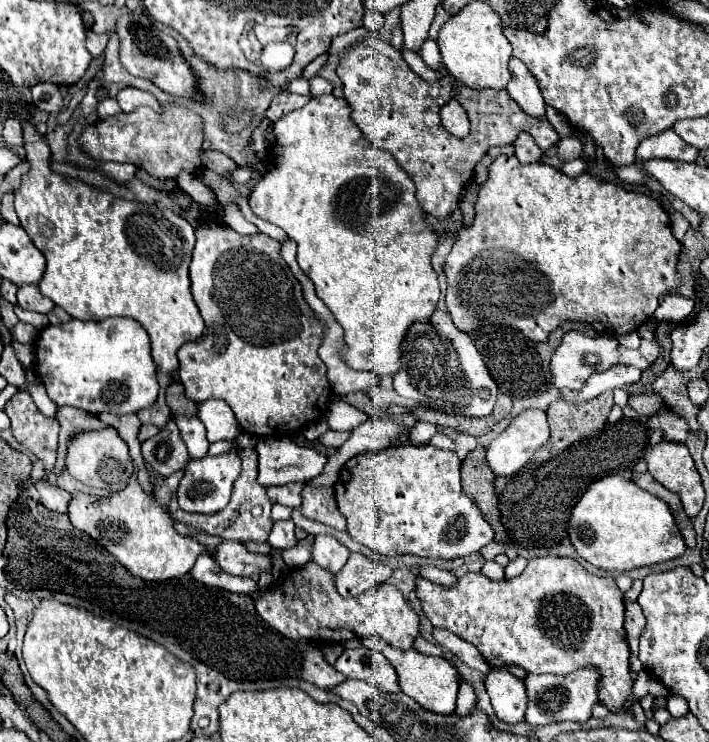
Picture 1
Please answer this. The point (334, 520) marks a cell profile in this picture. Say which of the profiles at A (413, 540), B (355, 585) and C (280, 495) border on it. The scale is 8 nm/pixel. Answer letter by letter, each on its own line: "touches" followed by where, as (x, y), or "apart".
A: touches (338, 509)
B: apart
C: touches (300, 494)

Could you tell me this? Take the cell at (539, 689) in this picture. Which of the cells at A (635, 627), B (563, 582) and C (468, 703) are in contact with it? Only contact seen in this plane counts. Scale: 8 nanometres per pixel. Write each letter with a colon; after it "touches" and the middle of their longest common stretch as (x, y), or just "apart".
A: apart
B: touches (570, 673)
C: apart

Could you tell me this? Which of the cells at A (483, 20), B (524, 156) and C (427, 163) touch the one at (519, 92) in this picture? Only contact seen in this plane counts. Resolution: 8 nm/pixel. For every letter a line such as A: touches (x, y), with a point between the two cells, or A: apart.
A: touches (509, 71)
B: apart
C: touches (521, 107)

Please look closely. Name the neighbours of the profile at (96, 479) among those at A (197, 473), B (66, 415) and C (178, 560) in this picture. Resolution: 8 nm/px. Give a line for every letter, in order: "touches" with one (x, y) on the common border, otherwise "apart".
A: apart
B: touches (76, 435)
C: touches (125, 486)

